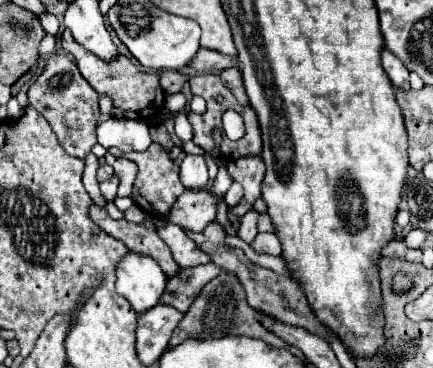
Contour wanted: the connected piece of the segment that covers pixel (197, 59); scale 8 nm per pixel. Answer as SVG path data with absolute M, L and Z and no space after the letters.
M199 49L197 55L193 55L193 59L187 63L191 69L195 69L197 73L219 73L223 69L233 67L233 59L225 57L223 53L211 51L211 49Z

